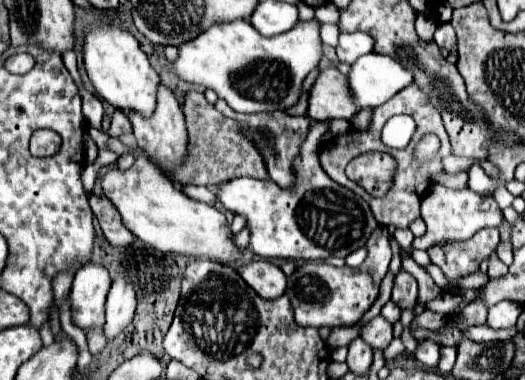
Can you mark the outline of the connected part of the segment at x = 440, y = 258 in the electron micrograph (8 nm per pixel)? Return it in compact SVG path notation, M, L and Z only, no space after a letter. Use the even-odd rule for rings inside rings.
M482 229L468 241L440 243L428 251L434 265L448 277L464 277L478 269L478 263L496 251L500 241L498 229Z

